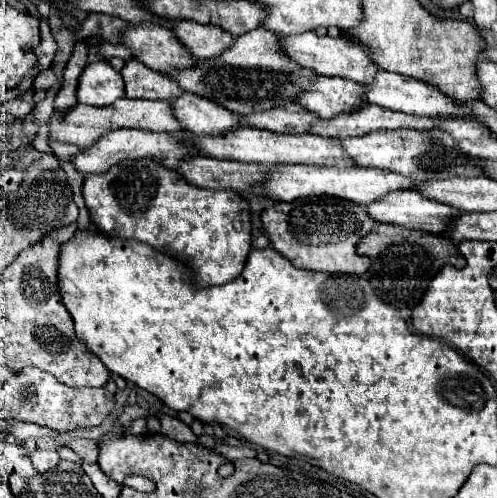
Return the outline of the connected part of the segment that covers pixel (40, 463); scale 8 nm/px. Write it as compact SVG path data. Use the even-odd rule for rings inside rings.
M36 448L34 452L28 454L32 466L38 470L38 472L48 472L50 468L54 468L58 464L58 454L56 450L46 450L46 448Z

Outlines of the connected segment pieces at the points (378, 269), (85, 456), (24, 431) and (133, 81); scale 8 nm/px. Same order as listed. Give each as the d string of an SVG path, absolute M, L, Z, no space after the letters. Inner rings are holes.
M374 224L372 230L356 246L356 252L372 260L372 266L368 270L368 282L374 286L374 294L396 308L414 308L428 290L430 280L442 266L466 264L452 240L444 240L444 236L438 234L396 228L388 224Z
M72 438L64 442L68 448L72 448L84 462L96 464L98 460L98 442L96 440L84 440L84 438Z
M21 422L12 424L11 428L12 434L18 444L22 444L24 440L28 438L36 438L36 440L40 440L40 438L50 438L50 440L56 440L58 436L62 436L62 434L58 434L58 432L54 432L54 430L48 430L48 428L44 428L44 426L32 423Z
M128 60L130 66L122 70L124 92L128 98L148 98L148 100L170 100L172 96L180 96L182 90L168 80L168 76L160 76L140 64L138 60Z

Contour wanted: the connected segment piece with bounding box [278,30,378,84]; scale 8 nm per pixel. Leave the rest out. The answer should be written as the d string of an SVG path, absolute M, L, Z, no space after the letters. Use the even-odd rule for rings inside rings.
M302 32L302 34L290 34L290 36L280 36L278 44L282 48L282 52L294 60L296 64L300 64L302 68L310 68L316 74L322 76L340 76L340 78L348 78L354 82L364 84L364 80L368 80L368 76L372 76L372 72L376 72L378 68L372 64L372 60L366 54L366 48L360 46L358 42L346 38L346 36L338 36L338 38L330 38L330 36L316 36L314 32Z

